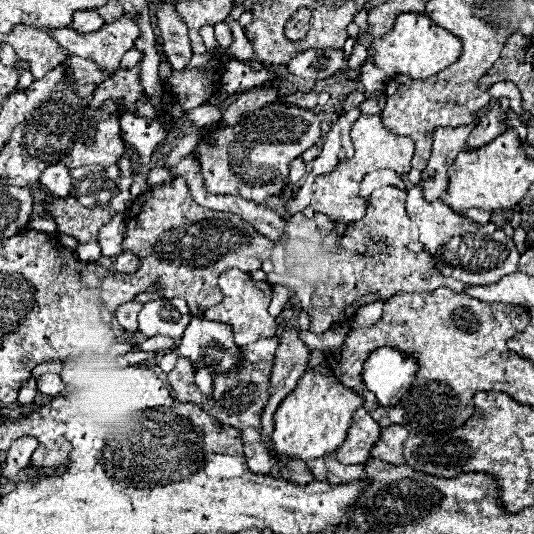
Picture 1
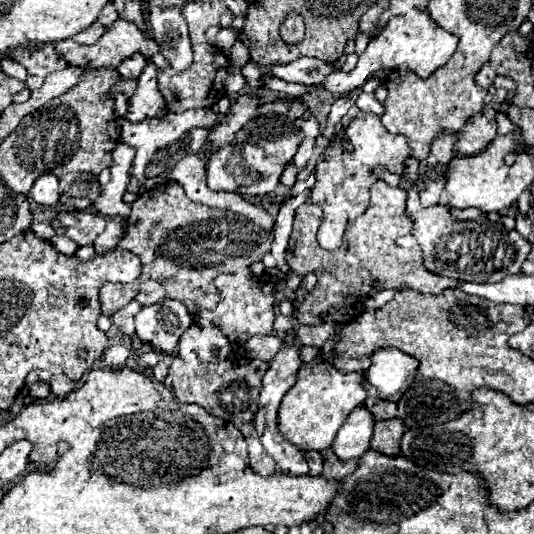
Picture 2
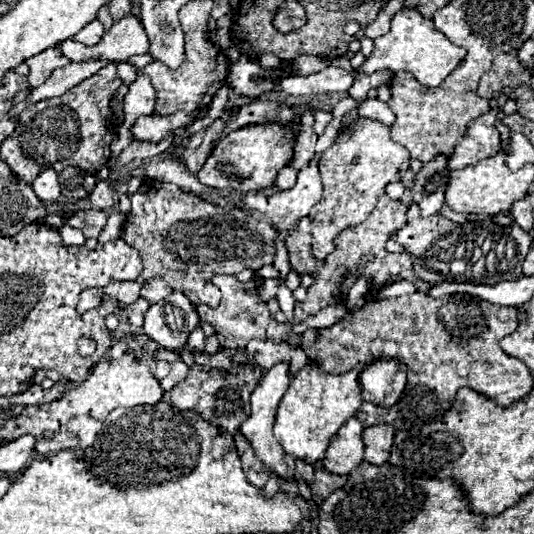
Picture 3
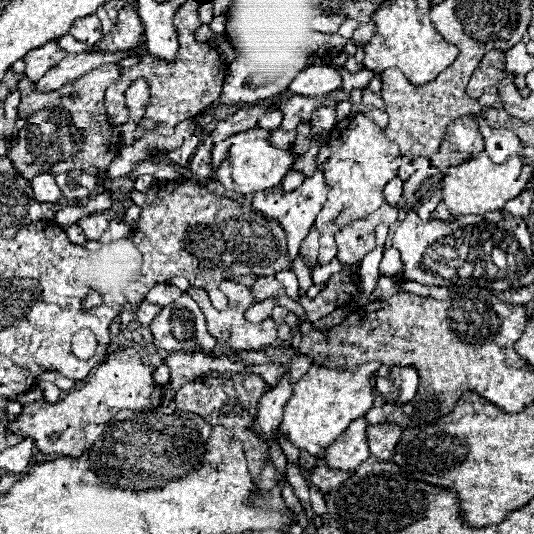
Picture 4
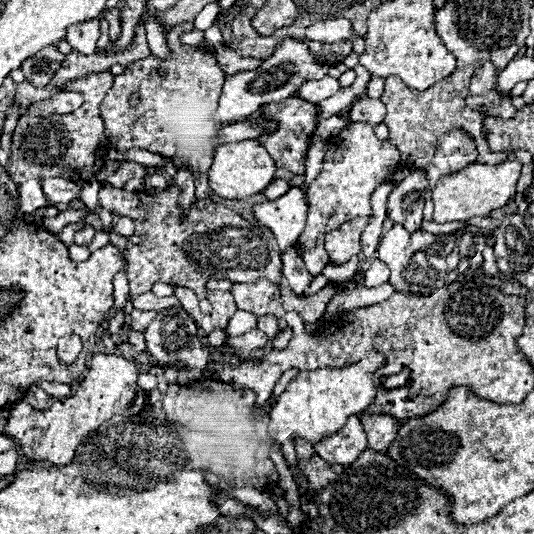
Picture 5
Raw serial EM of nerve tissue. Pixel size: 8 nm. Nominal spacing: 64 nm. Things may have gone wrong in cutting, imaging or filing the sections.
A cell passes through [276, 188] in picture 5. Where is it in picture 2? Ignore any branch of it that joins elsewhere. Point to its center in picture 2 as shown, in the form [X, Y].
[289, 178]

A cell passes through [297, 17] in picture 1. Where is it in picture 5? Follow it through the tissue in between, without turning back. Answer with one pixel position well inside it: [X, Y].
[281, 12]

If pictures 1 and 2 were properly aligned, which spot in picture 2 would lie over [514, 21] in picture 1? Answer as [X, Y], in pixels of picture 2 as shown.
[513, 13]

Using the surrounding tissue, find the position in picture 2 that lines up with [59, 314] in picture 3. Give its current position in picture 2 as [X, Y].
[49, 318]

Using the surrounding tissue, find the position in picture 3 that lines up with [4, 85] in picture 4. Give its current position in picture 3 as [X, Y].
[8, 90]

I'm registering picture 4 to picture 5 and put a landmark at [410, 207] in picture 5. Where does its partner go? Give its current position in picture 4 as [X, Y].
[420, 202]

